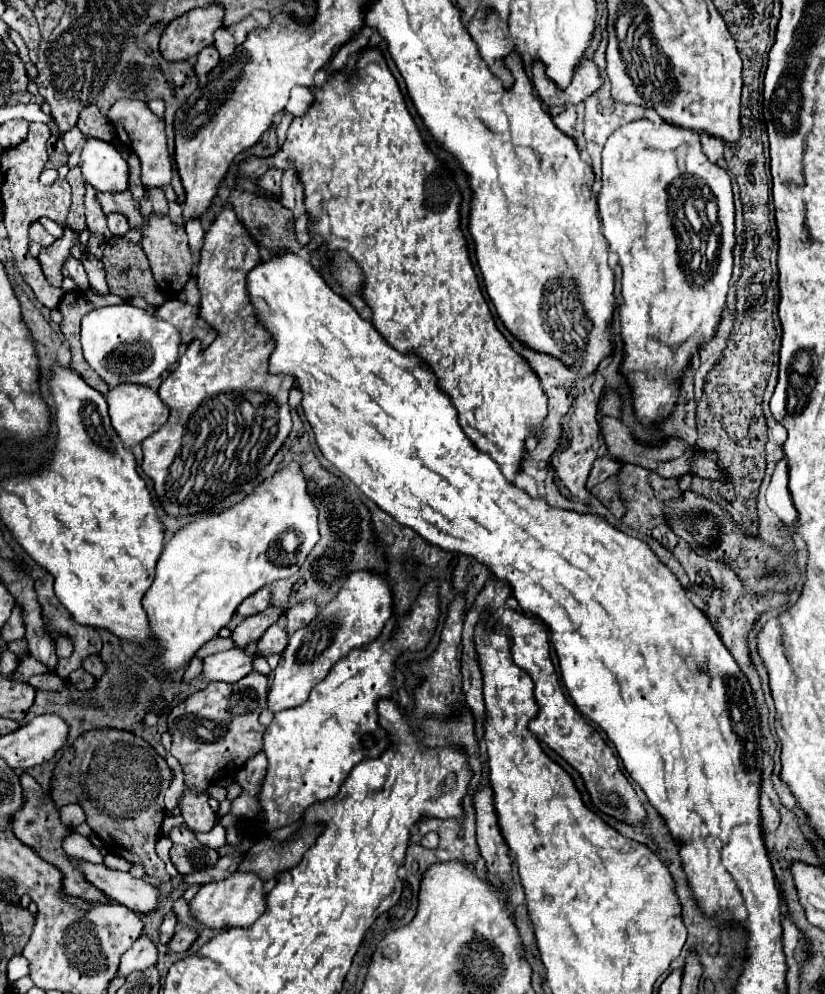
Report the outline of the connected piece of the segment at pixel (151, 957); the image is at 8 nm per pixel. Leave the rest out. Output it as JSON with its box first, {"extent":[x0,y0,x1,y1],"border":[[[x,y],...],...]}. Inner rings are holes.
{"extent":[118,936,156,978],"border":[[[140,936],[134,946],[122,956],[118,976],[126,978],[130,972],[146,970],[148,966],[156,964],[156,946],[148,936]]]}

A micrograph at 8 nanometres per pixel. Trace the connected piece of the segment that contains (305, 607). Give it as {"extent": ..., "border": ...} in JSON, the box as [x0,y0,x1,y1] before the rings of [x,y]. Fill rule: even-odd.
{"extent":[286,602,316,634],"border":[[[304,602],[304,604],[290,608],[286,612],[286,632],[294,634],[298,628],[312,622],[314,616],[316,616],[316,604],[312,604],[312,602]]]}

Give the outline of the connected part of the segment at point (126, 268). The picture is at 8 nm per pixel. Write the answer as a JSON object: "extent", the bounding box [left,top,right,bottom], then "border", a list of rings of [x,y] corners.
{"extent":[102,238,166,306],"border":[[[112,238],[104,248],[102,262],[112,294],[124,298],[144,298],[148,304],[156,306],[166,300],[156,282],[152,288],[150,264],[140,244],[124,238]]]}

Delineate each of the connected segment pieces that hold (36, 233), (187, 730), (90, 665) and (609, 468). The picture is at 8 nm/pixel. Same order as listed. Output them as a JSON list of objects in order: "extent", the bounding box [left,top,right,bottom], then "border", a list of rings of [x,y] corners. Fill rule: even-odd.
[{"extent":[28,222,56,256],"border":[[[34,222],[34,224],[30,226],[28,238],[30,238],[30,254],[32,254],[32,256],[38,256],[40,248],[50,246],[50,244],[56,240],[52,234],[48,234],[48,232],[42,228],[40,222]]]},{"extent":[168,672,268,792],"border":[[[250,672],[234,684],[210,682],[204,690],[172,708],[168,716],[168,732],[172,736],[170,752],[180,762],[188,788],[206,792],[222,774],[236,774],[248,758],[262,750],[264,728],[258,716],[266,708],[266,694],[268,678]]]},{"extent":[82,656,104,678],"border":[[[90,656],[90,658],[86,658],[84,662],[82,662],[82,668],[86,668],[88,672],[96,672],[96,678],[100,678],[102,674],[104,674],[104,664],[102,664],[102,660],[100,660],[100,656]]]},{"extent":[586,456,620,490],"border":[[[600,456],[600,458],[592,464],[592,470],[590,470],[590,476],[588,476],[588,482],[586,482],[588,490],[592,490],[596,484],[604,482],[606,478],[614,476],[614,474],[618,472],[618,468],[620,468],[620,464],[618,464],[614,458],[610,458],[610,456]]]}]

